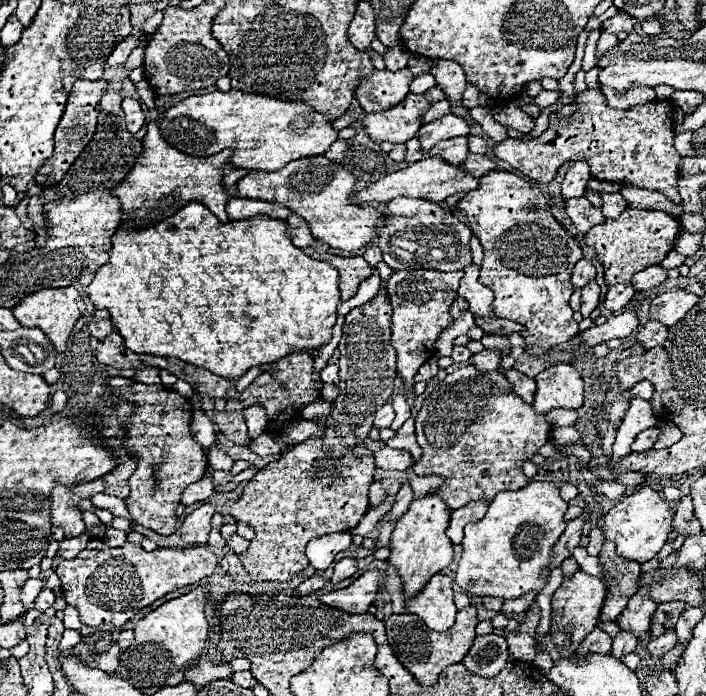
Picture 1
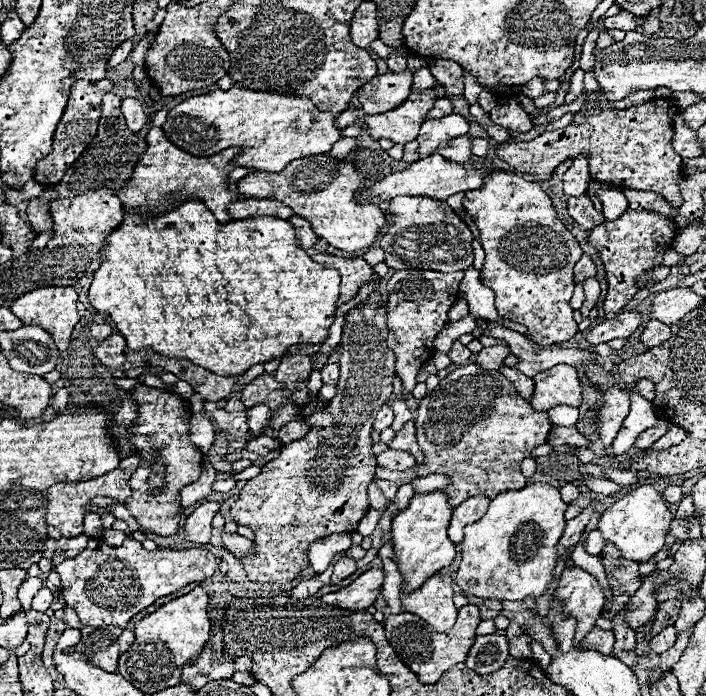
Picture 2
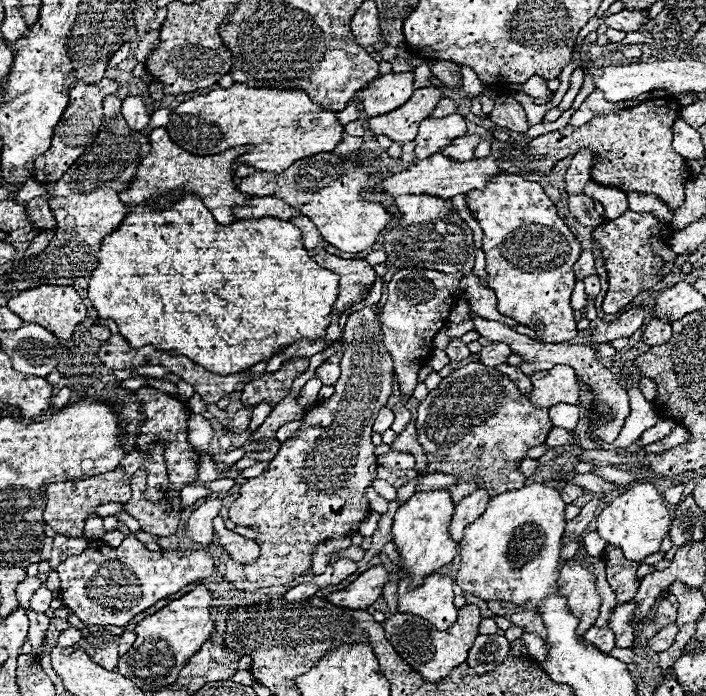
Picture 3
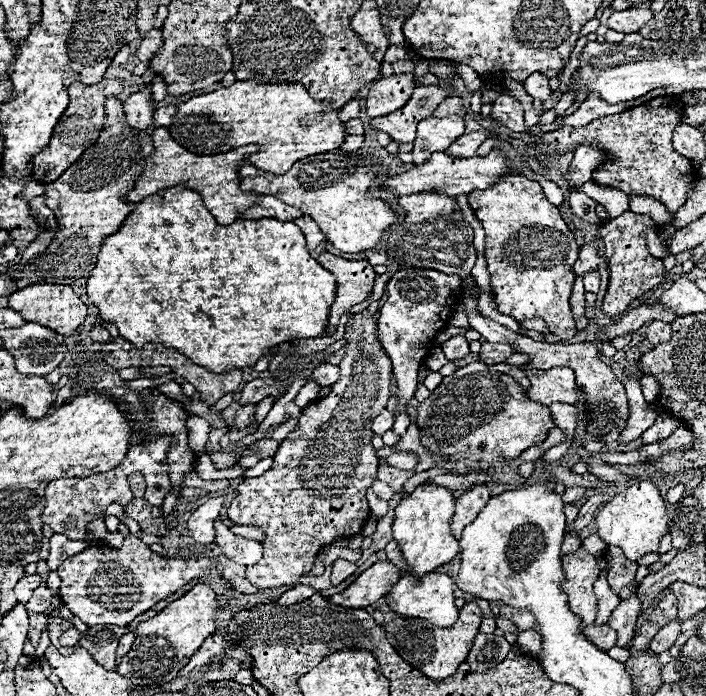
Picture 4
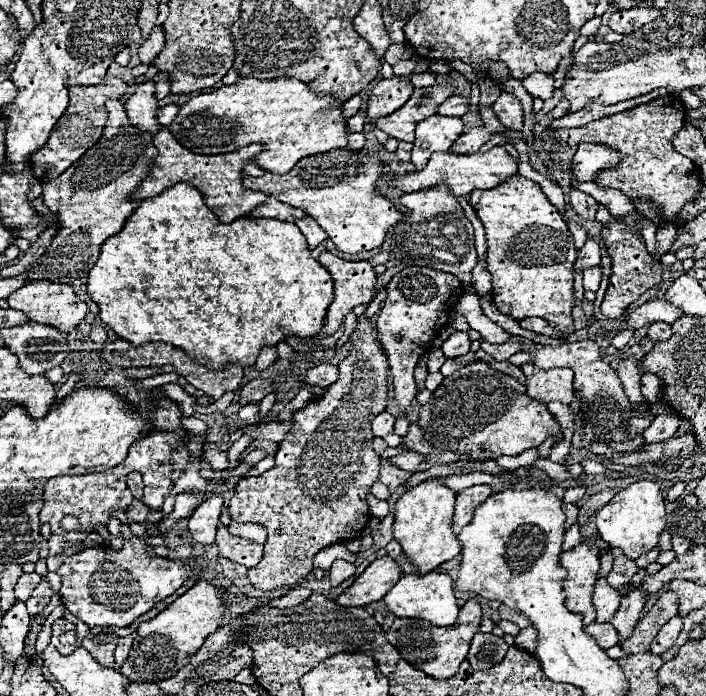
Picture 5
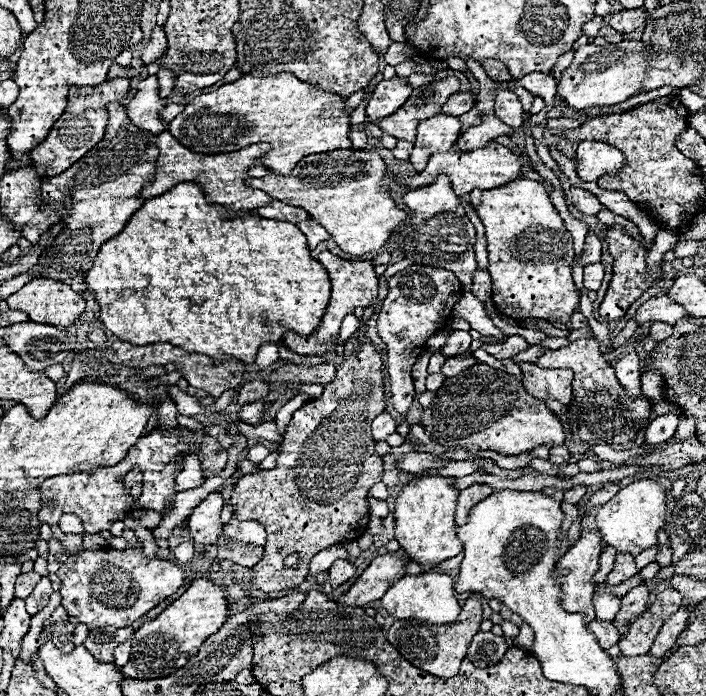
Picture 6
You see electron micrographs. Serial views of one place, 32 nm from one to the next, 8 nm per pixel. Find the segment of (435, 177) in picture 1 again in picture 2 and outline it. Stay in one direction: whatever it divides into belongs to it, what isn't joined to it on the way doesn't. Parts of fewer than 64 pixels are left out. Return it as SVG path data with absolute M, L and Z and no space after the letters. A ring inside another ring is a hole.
M432 154L424 160L418 160L414 164L410 164L406 170L394 172L390 176L386 176L384 180L372 184L370 188L362 190L358 200L372 200L372 198L380 198L380 200L390 200L396 198L398 194L402 196L426 196L426 198L434 198L434 200L446 200L452 194L458 192L468 192L468 190L478 190L478 186L482 186L482 178L486 174L494 172L494 168L486 168L482 172L476 172L472 168L468 168L466 164L456 164L456 162L448 162L438 154Z

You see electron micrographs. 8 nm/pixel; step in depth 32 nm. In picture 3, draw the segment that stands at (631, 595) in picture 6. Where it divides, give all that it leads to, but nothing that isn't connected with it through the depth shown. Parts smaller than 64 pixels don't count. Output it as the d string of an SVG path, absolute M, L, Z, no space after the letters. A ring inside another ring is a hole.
M628 602L614 610L610 616L610 628L616 634L616 648L634 648L634 628L632 628L632 614L636 604Z

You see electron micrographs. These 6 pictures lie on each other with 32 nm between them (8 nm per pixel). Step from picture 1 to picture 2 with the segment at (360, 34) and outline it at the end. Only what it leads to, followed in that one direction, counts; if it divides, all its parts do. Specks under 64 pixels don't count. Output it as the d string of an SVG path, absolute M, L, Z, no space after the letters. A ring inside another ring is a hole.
M363 1L354 12L350 24L350 38L358 48L368 48L378 38L378 24L376 24L376 6L372 1Z

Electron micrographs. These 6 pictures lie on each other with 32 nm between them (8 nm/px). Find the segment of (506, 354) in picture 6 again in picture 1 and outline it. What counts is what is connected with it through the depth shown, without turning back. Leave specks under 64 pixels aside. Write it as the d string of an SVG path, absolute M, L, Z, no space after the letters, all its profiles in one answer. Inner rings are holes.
M482 350L478 354L474 354L470 358L470 364L474 368L478 368L480 372L486 372L486 370L496 370L498 364L502 360L502 352L490 352L490 350Z

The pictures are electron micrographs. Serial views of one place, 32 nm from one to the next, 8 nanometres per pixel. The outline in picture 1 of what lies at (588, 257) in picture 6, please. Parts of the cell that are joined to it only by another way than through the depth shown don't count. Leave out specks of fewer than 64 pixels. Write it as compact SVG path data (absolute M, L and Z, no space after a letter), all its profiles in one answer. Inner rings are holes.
M580 260L580 262L574 266L574 270L572 270L572 278L570 278L570 282L572 282L574 290L578 290L578 288L586 286L586 282L594 280L594 276L596 276L594 266L592 266L588 260Z

